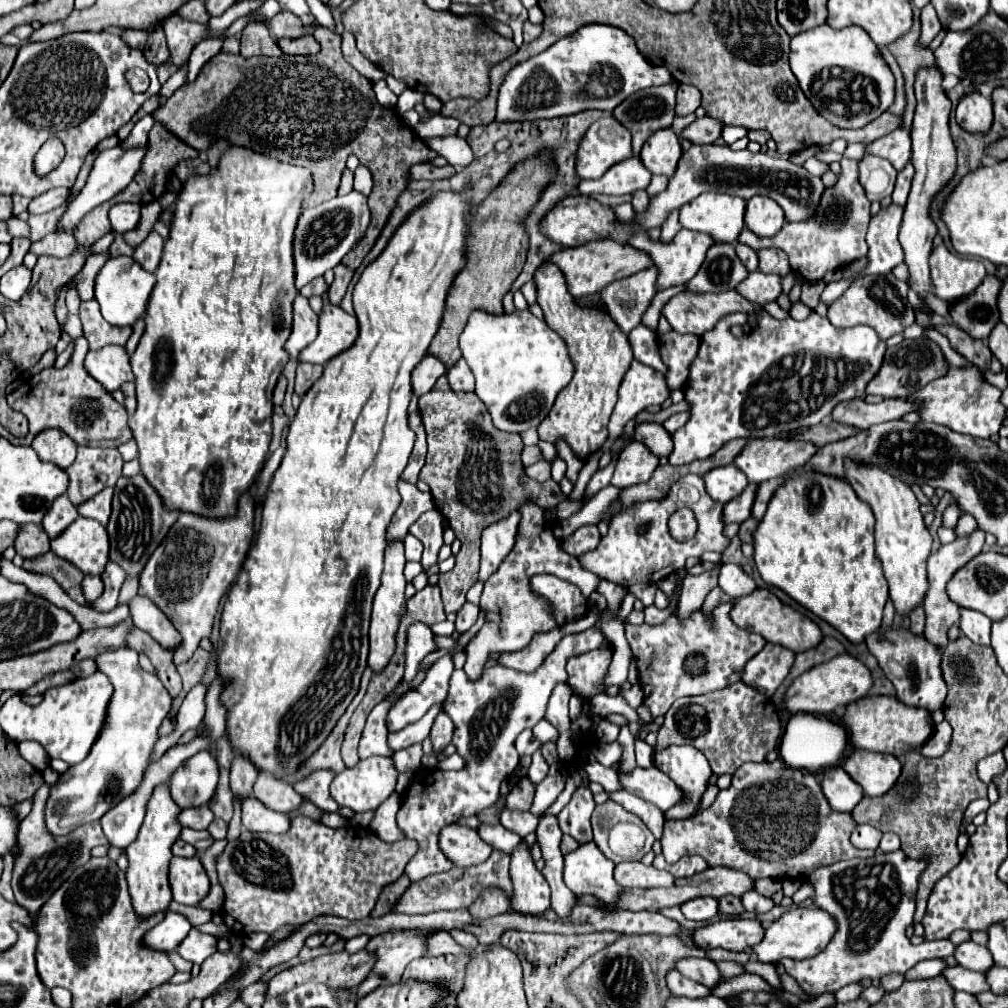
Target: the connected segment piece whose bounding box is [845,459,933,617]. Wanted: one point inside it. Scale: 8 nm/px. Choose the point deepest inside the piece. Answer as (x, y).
(902, 542)

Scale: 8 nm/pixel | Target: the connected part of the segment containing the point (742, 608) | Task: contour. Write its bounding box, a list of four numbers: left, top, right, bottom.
[731,589,823,653]

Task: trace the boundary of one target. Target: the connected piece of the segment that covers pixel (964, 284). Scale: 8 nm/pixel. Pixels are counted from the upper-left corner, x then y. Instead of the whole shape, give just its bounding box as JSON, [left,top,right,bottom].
[929,245,985,301]

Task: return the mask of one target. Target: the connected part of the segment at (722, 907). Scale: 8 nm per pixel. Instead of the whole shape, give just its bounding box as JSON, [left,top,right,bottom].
[719,897,745,915]

